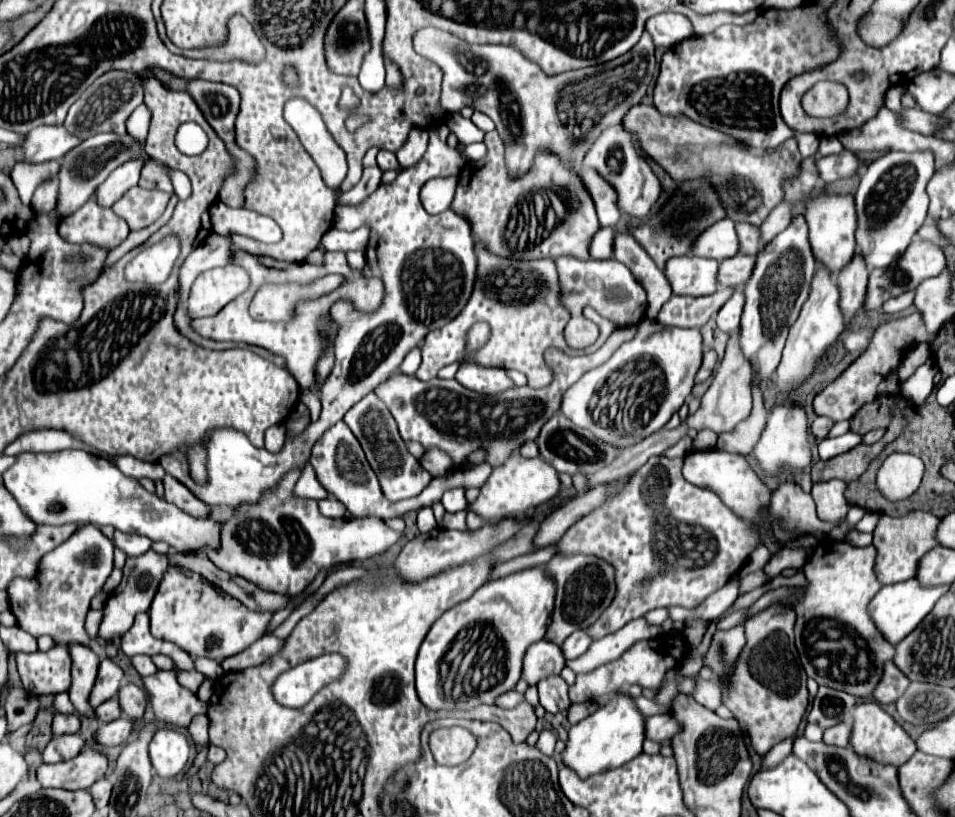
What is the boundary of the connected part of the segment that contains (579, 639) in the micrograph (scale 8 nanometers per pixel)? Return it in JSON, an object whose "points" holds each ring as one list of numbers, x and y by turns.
{"points":[[577,630,569,638,565,638,559,648,561,648,565,660,573,660,573,658,581,656,589,648,589,636,585,636,583,630]]}

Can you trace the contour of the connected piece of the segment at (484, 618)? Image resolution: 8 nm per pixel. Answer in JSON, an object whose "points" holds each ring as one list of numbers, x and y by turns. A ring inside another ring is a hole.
{"points":[[529,568,483,584,469,600,447,610,431,626,417,654,415,682,419,700,431,710,449,708,443,698,457,704,451,710,469,710,469,700,485,696,489,688,491,704,495,704,497,696,513,690,513,686,521,678,521,660,525,656,525,650,545,636,545,624,549,624,549,616,553,610,553,592,553,580,549,580,543,570],[485,624,489,624,491,628,485,628],[495,684,497,688,493,688],[459,702,465,704,465,708,461,708]]}

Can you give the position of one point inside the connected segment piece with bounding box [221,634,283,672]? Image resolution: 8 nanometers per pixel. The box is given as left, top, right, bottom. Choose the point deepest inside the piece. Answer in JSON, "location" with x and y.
{"location":[259,652]}

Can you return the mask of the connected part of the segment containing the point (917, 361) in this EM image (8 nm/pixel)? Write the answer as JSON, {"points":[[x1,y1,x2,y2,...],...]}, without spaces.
{"points":[[919,344,917,348,913,348,913,352,909,352,909,356,899,366,899,378,901,378,901,382,905,378,909,378,921,364,925,364,929,356,931,356,931,352,929,352,929,346,927,344]]}

